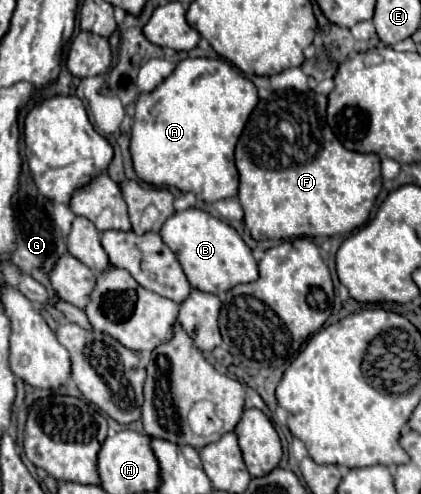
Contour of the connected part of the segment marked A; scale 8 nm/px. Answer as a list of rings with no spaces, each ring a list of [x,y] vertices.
[[[184,59],[152,93],[136,101],[130,153],[136,175],[156,187],[192,191],[200,201],[216,203],[238,195],[234,147],[258,103],[258,91],[224,59]]]

